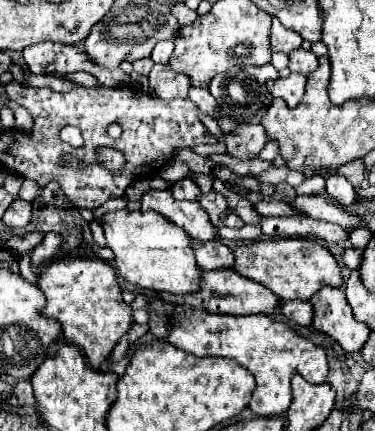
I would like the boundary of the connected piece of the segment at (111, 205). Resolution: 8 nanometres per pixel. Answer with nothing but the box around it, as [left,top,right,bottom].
[94,197,127,219]

